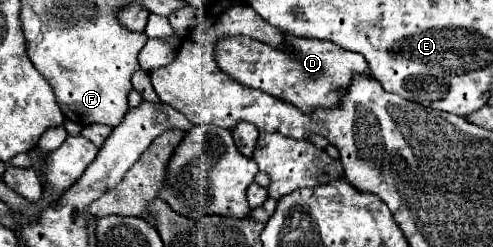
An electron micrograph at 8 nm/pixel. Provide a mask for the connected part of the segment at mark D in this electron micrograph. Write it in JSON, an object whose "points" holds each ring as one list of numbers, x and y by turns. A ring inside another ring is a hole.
{"points":[[286,32,284,40,286,48,274,48,250,36,226,36,216,42,216,64,242,86,268,92,300,108,304,114,312,114,316,108,338,106,354,76,370,76,366,60,356,52,338,48,326,40,302,40]]}

